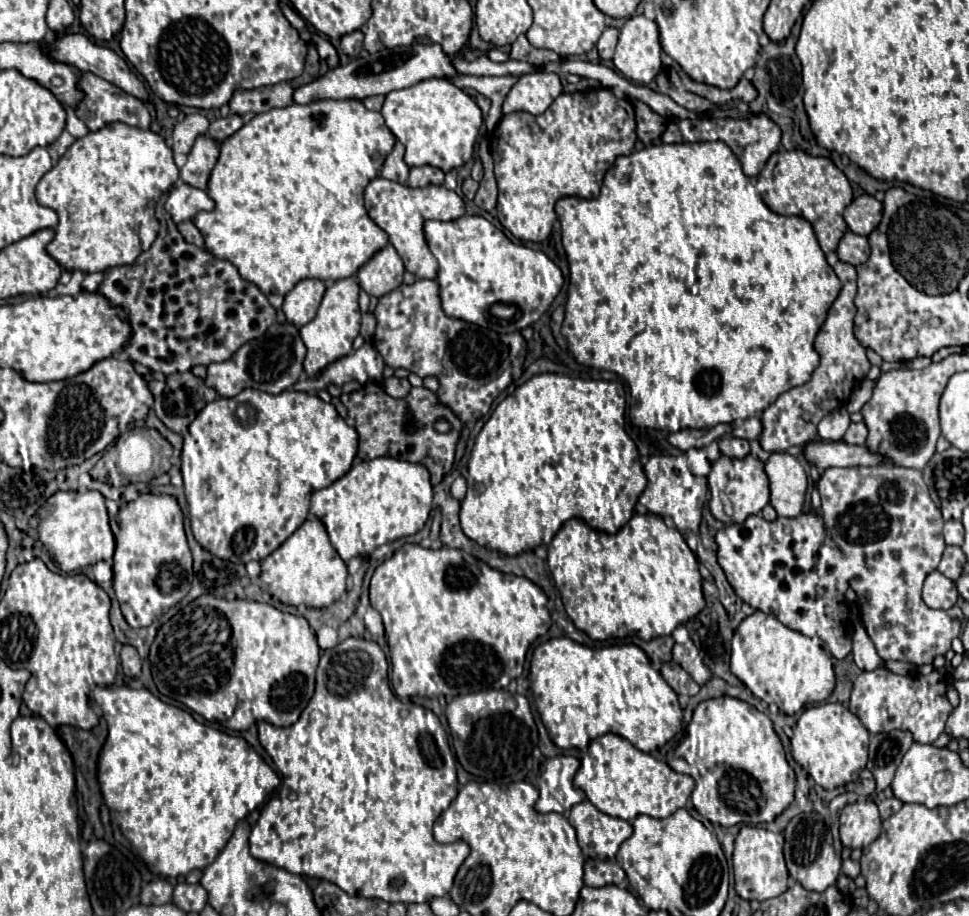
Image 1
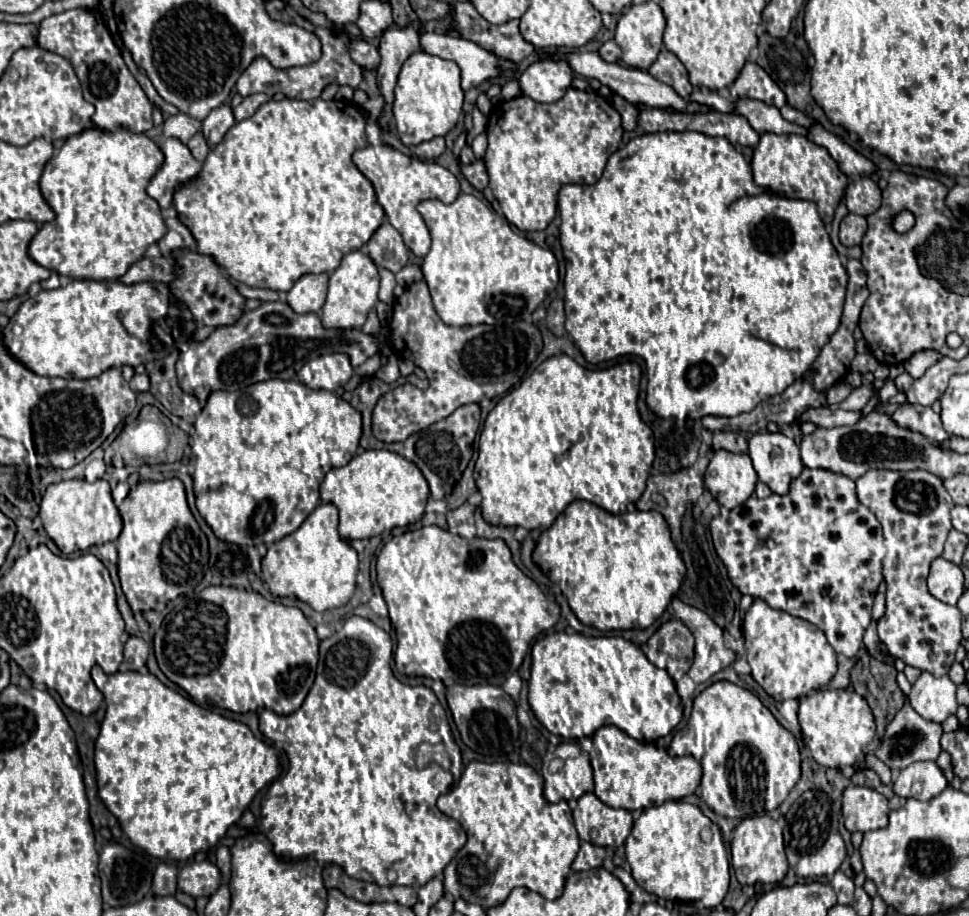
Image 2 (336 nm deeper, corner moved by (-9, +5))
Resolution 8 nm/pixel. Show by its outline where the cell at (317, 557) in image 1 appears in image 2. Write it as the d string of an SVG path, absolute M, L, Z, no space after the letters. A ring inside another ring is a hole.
M320 503L308 519L284 539L272 543L262 559L262 579L274 597L298 597L314 611L342 607L350 601L356 587L358 553L338 535L338 509Z

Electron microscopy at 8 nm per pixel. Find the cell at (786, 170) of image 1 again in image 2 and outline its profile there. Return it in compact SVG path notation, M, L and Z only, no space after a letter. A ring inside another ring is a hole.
M776 133L760 135L760 141L752 153L752 175L758 187L764 187L776 195L814 201L818 205L818 213L824 223L832 221L848 181L846 175L838 169L838 163L826 151L826 147L820 147L802 135L776 135Z

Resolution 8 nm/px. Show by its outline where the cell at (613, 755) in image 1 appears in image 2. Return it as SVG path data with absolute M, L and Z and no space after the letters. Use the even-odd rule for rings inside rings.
M608 725L594 733L594 749L590 751L594 767L596 797L618 809L636 811L652 805L662 805L670 799L682 799L692 795L702 779L702 767L694 757L670 757L666 749L658 749L654 743L634 741L622 729Z

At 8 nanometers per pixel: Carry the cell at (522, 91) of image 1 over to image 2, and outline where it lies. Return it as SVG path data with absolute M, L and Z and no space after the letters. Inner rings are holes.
M536 61L520 77L522 93L538 103L558 101L572 83L572 69L566 61Z

